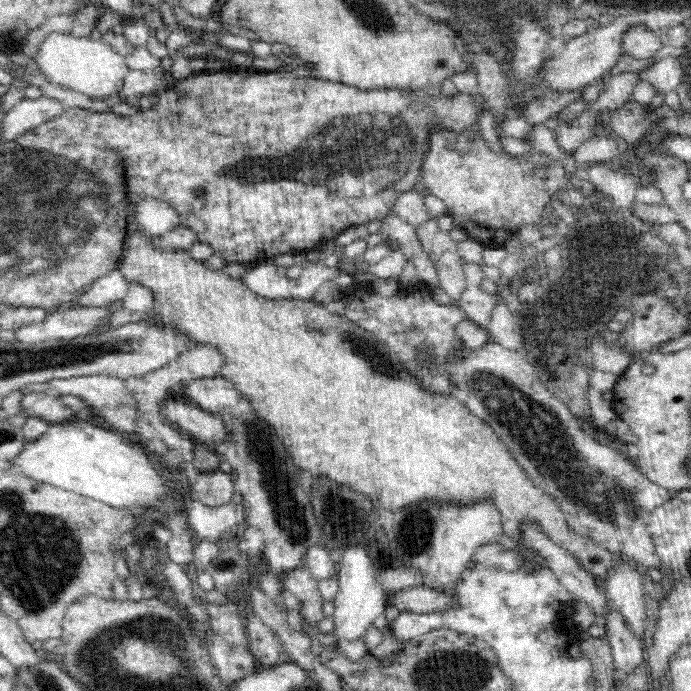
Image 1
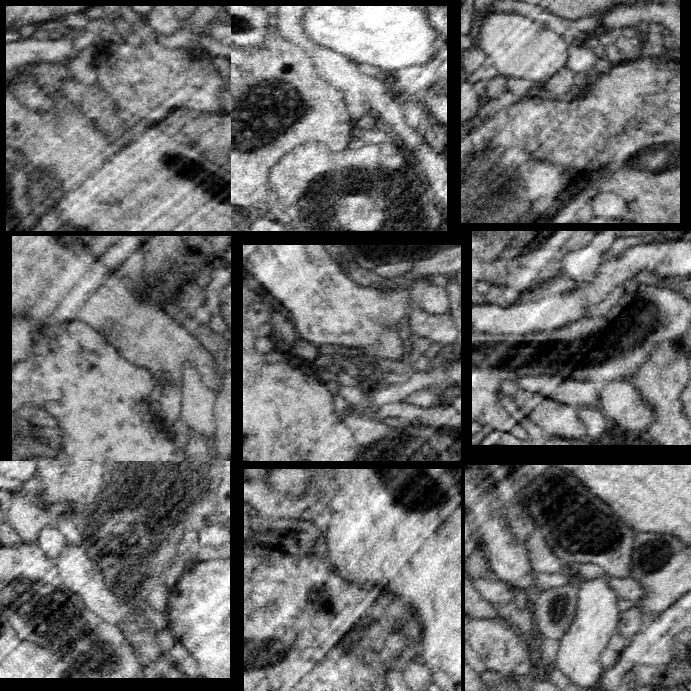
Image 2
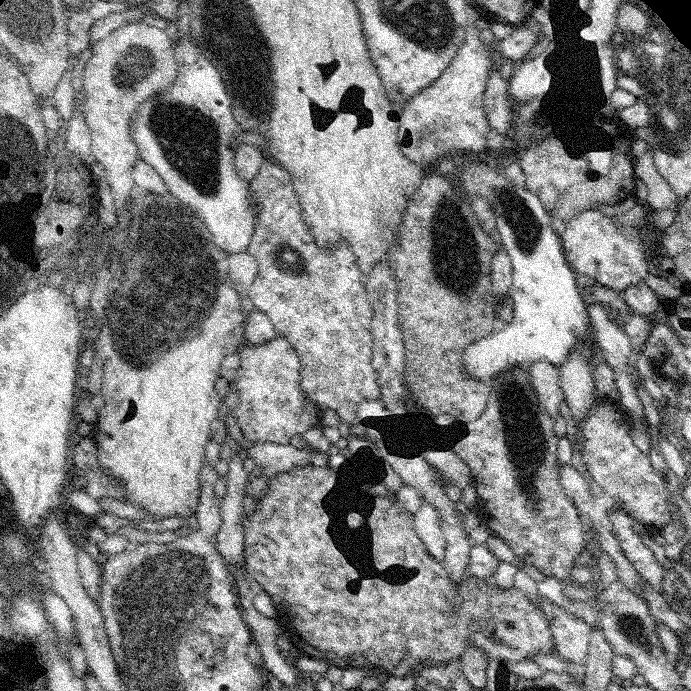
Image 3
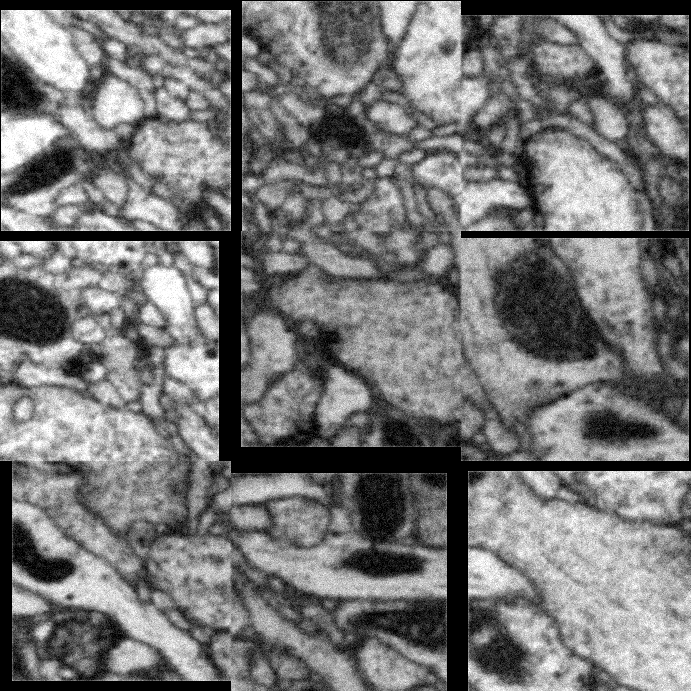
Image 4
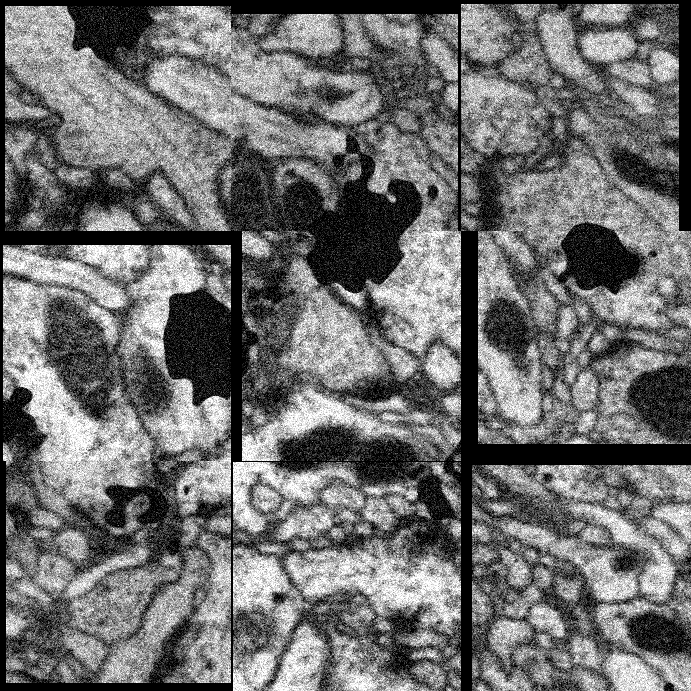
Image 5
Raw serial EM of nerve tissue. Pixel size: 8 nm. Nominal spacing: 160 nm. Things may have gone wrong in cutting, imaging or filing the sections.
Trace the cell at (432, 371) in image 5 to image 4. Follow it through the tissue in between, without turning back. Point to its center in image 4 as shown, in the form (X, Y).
(272, 341)

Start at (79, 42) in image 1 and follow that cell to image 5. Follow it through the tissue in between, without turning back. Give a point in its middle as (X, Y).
(636, 684)

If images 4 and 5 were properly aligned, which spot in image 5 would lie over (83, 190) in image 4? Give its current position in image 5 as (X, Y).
(606, 536)

